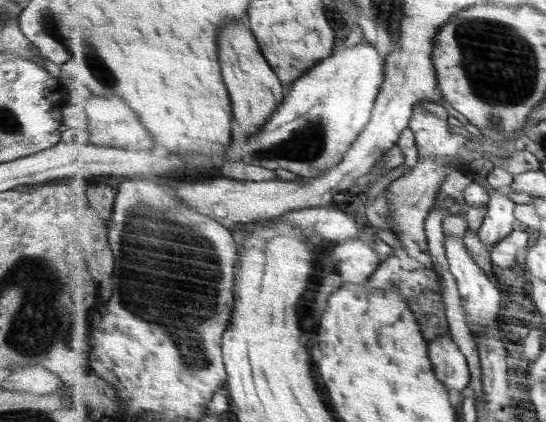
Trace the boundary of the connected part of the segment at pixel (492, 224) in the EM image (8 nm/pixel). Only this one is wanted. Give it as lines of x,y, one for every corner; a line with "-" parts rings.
490,188
491,202
487,220
479,231
482,241
492,250
503,239
511,236
519,224
516,218
518,204
502,190

